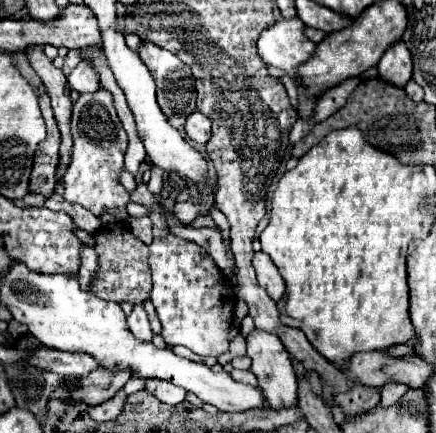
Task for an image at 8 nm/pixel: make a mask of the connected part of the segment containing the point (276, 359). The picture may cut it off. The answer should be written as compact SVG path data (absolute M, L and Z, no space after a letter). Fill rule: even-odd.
M253 330L247 336L247 356L253 360L251 372L257 376L259 388L263 390L269 406L273 410L283 410L283 408L295 408L297 406L297 378L291 366L289 352L281 344L281 340L275 334L263 332L263 330Z

